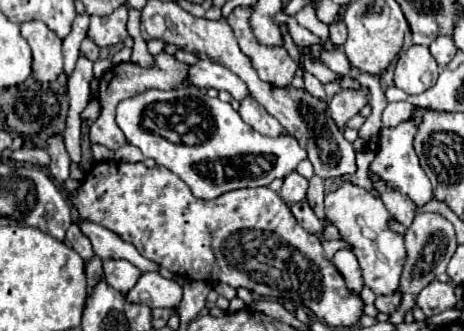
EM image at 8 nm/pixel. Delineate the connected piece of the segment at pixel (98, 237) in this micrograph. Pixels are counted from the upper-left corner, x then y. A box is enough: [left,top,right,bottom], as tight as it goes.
[78,220,160,272]

